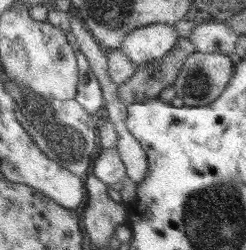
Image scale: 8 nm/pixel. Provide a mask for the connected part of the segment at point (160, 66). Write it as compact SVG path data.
M179 38L164 58L140 64L130 79L118 86L119 100L128 107L132 102L158 98L165 87L173 85L186 58L196 51L192 41Z

